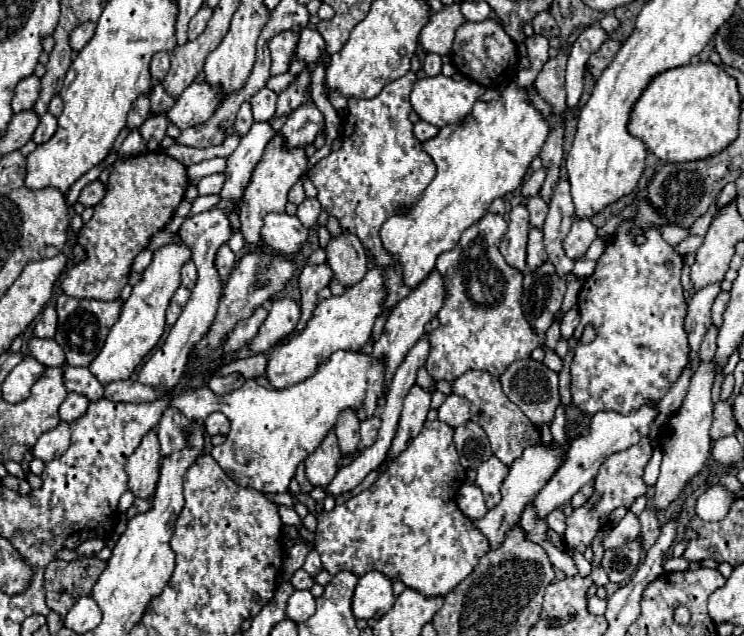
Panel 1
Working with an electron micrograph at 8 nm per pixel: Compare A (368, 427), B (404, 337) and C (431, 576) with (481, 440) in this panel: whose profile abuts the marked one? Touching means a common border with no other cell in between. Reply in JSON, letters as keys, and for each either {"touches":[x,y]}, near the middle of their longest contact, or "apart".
{"A":"apart","B":"apart","C":{"touches":[457,451]}}

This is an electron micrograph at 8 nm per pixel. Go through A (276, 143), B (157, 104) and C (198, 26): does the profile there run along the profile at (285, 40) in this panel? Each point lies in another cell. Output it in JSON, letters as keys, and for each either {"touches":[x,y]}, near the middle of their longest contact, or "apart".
{"A":"apart","B":"apart","C":"apart"}

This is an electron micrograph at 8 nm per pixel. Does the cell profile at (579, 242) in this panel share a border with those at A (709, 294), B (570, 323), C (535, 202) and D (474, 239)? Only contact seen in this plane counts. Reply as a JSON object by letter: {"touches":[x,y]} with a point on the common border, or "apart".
{"A":"apart","B":"apart","C":"apart","D":"apart"}

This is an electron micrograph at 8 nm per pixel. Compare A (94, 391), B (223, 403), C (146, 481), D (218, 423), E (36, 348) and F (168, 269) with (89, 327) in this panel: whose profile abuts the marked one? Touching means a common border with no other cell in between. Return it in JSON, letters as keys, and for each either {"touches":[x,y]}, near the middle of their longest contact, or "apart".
{"A":{"touches":[75,366]},"B":"apart","C":"apart","D":"apart","E":{"touches":[60,348]},"F":{"touches":[107,334]}}

